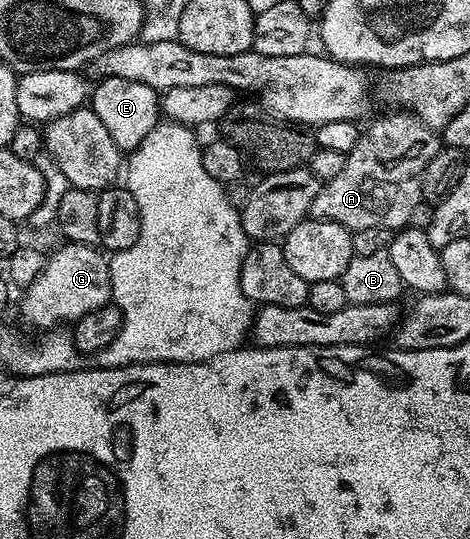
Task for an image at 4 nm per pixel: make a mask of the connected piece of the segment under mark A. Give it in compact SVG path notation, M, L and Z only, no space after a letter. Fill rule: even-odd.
M391 111L385 117L380 117L369 129L361 132L354 151L350 151L346 159L346 167L342 172L334 175L334 179L323 182L318 191L318 199L314 199L311 216L318 221L333 221L342 223L342 227L351 229L365 229L366 227L382 227L399 231L408 225L410 215L414 207L422 200L420 196L420 184L422 175L434 159L434 155L442 147L441 138L437 130L431 129L416 114L407 111Z

